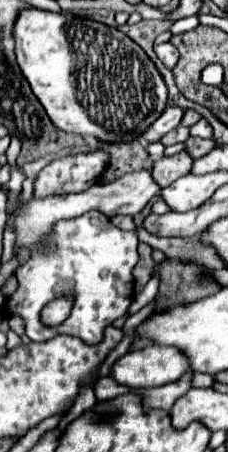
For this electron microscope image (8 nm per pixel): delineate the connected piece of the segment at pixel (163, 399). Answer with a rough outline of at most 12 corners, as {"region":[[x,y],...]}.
{"region":[[193,371],[175,383],[139,389],[143,403],[169,411],[193,387]]}

